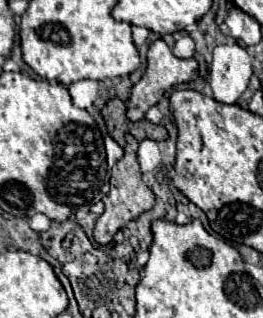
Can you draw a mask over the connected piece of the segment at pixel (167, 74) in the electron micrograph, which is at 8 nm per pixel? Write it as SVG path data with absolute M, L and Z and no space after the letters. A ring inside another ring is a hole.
M157 39L155 43L149 45L149 53L147 53L147 71L141 77L141 81L133 87L131 97L129 97L129 109L127 109L127 117L129 121L143 121L145 111L153 105L157 105L163 97L163 93L167 89L171 89L177 83L187 83L197 79L197 61L195 59L179 59L171 53L171 49L167 47L167 43L163 39Z

